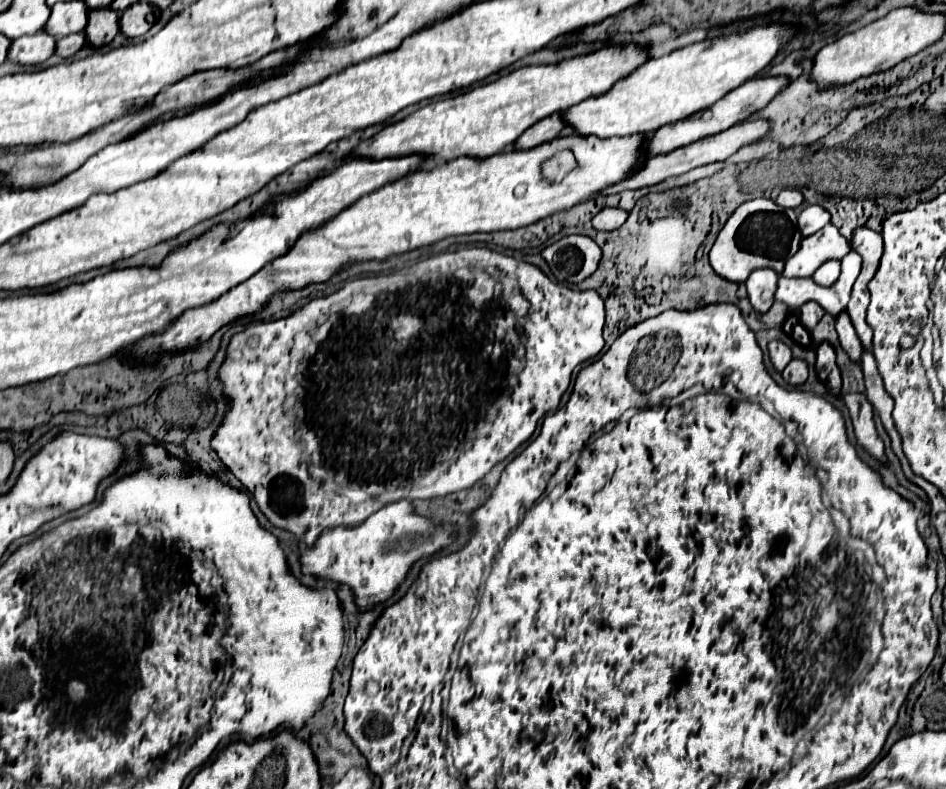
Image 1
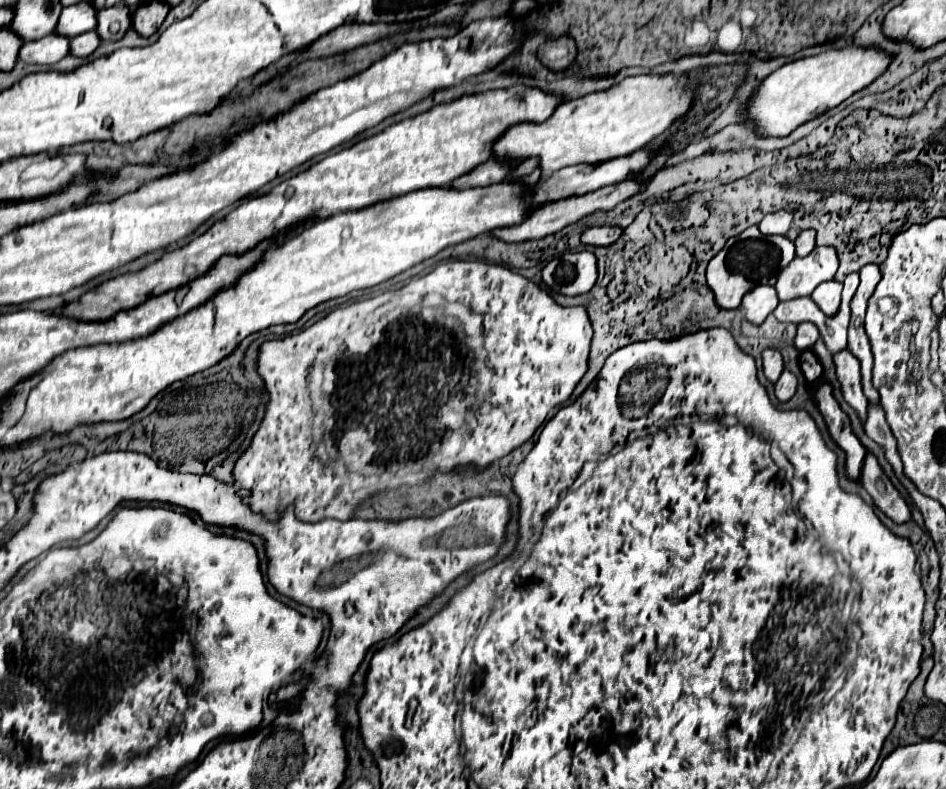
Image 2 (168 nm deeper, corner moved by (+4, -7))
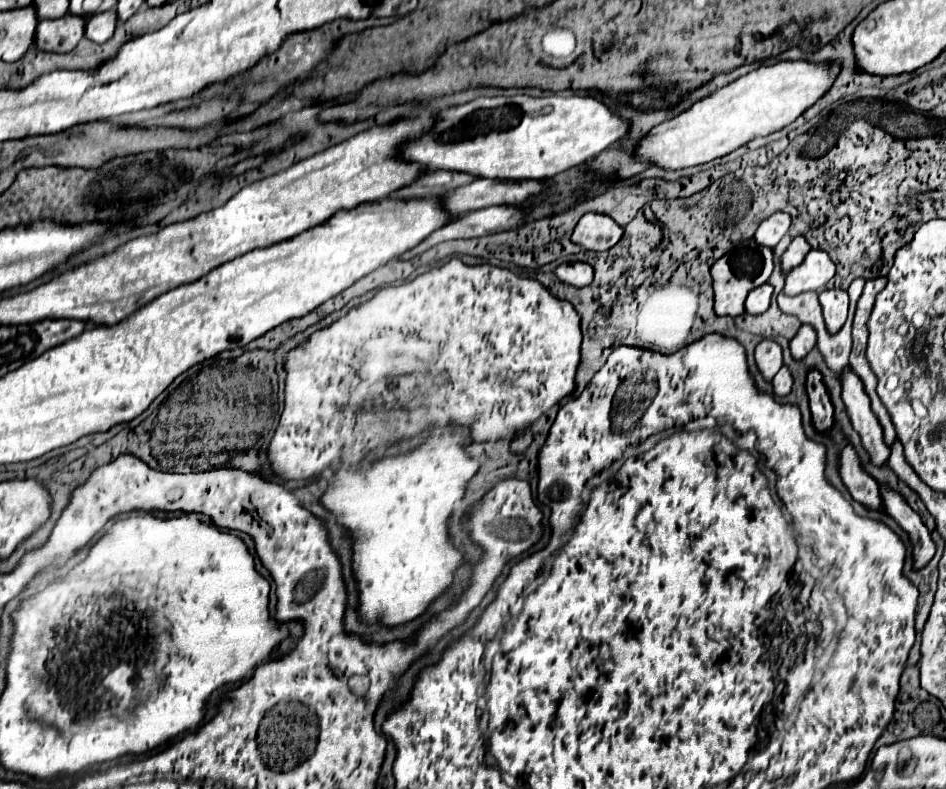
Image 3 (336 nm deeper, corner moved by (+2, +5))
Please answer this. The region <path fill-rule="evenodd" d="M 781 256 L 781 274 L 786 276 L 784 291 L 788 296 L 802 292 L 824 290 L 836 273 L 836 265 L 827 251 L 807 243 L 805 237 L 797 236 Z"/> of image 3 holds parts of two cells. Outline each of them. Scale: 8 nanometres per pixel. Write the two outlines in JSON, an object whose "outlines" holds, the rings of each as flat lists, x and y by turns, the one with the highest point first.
{"outlines":[[[797,236,791,242,785,250,783,256,781,256,781,274,787,277,787,274,797,268,798,265,805,261,806,256,809,254,810,250,814,248,813,244,807,243,805,237]],[[812,248,797,268,785,278,784,291,788,296,798,296,802,292,824,290,836,273,836,265,827,251]]]}

